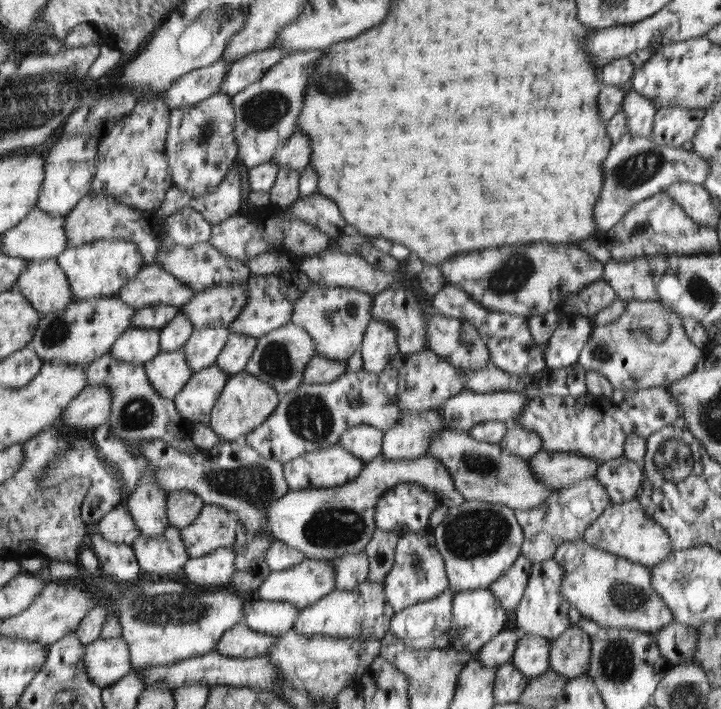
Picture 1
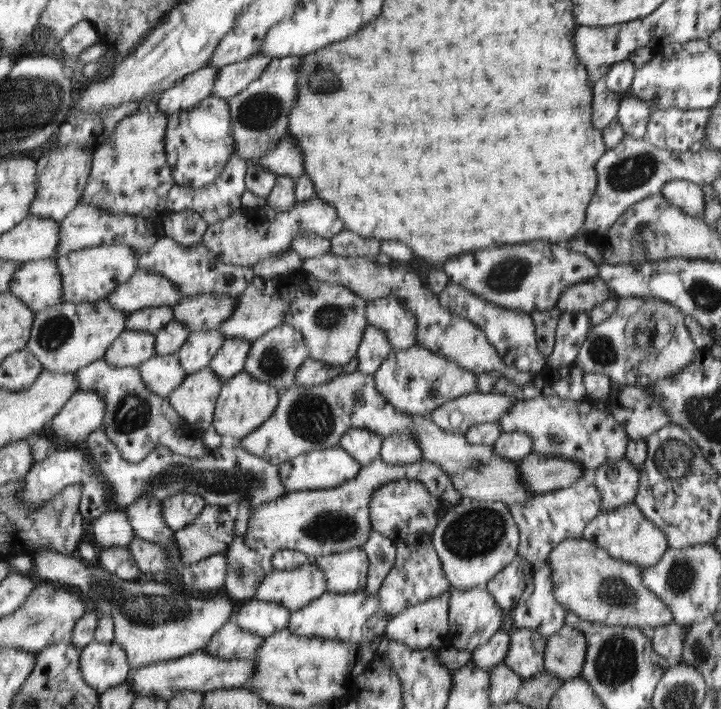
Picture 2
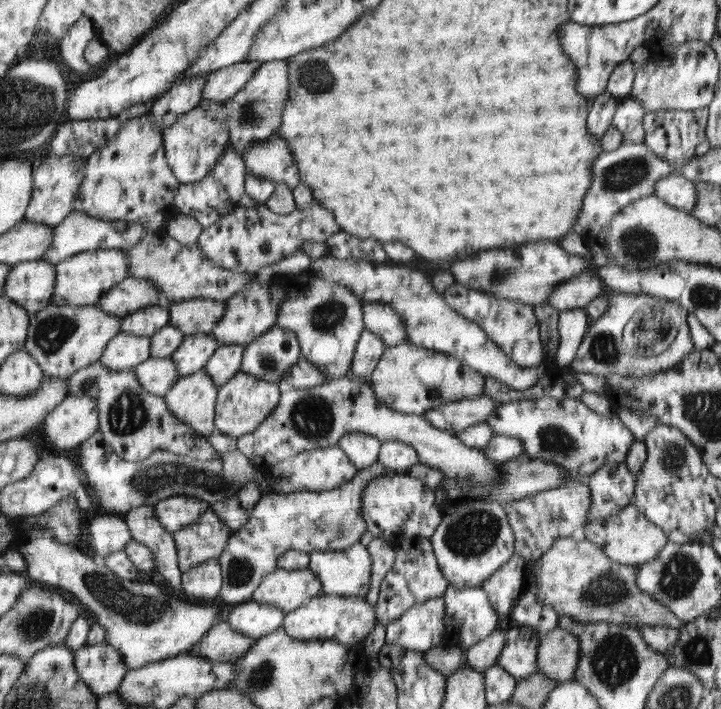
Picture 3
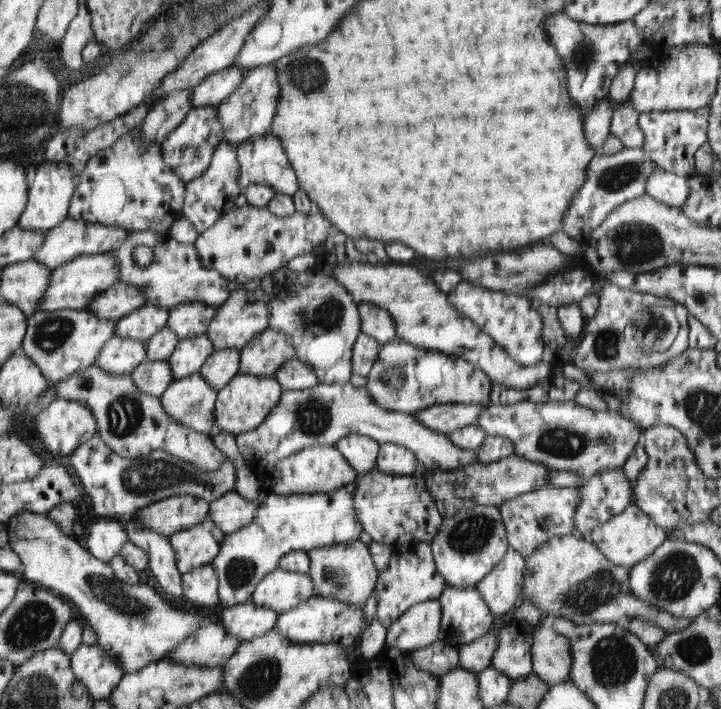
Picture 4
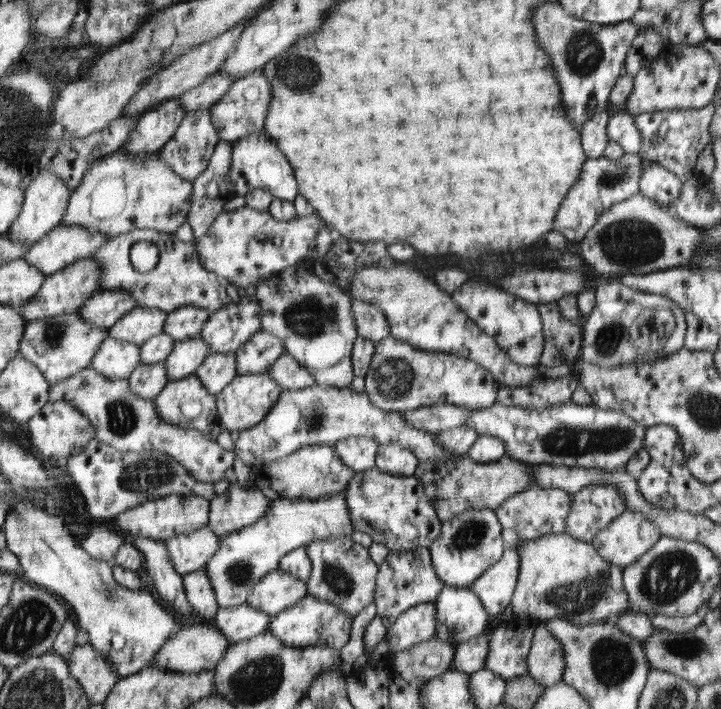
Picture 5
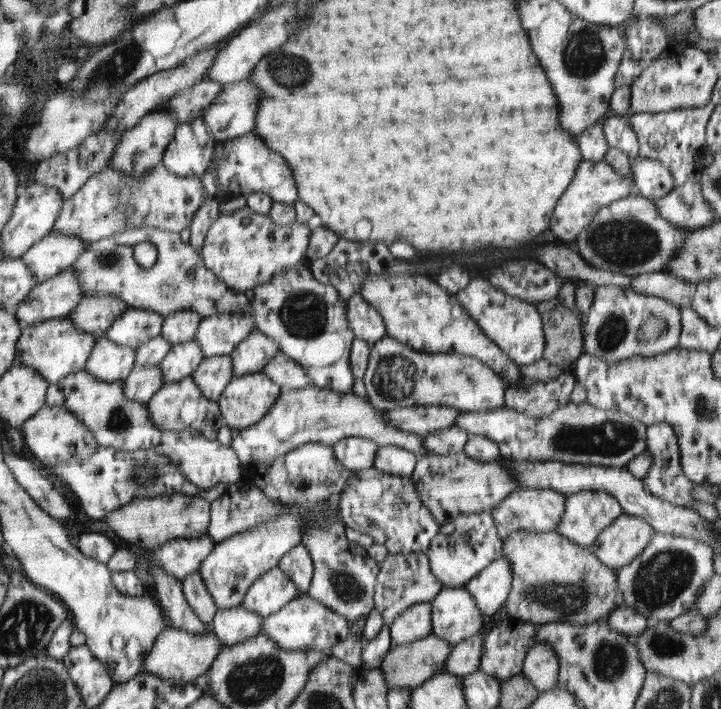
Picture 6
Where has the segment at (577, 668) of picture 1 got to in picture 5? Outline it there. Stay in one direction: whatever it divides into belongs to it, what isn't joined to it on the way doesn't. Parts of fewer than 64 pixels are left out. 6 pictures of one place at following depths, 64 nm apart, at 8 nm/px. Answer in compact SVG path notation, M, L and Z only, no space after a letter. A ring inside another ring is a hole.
M540 622L533 634L532 650L526 666L526 675L546 689L562 681L566 668L565 654L562 652L562 643L547 629L546 622Z

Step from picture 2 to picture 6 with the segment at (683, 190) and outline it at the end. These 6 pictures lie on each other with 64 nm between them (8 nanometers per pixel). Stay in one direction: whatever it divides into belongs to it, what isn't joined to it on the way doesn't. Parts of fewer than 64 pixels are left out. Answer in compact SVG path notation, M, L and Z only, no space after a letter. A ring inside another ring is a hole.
M644 158L631 160L632 178L636 193L648 199L664 199L674 188L672 174L660 164Z

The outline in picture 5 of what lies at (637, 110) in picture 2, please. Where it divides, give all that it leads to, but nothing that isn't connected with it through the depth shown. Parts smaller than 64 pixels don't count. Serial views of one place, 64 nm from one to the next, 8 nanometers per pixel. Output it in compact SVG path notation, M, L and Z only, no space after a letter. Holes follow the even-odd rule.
M624 110L612 111L607 124L610 141L616 141L626 153L636 154L642 146L642 137L635 123L635 115Z

